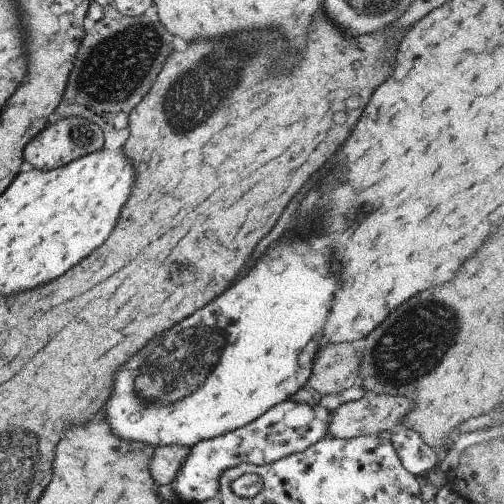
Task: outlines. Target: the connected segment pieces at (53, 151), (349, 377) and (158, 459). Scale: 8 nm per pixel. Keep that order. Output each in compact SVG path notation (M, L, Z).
M63 118L57 120L51 126L45 126L39 134L35 134L23 148L22 160L25 166L41 170L41 172L49 172L56 168L63 168L65 164L83 158L85 154L93 154L99 152L103 148L102 130L83 120L83 118Z
M341 342L324 344L320 347L311 364L311 374L306 384L320 396L339 394L341 390L358 384L360 345Z
M155 446L148 462L152 482L157 486L170 484L179 466L189 454L189 449L189 446Z

